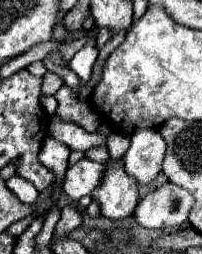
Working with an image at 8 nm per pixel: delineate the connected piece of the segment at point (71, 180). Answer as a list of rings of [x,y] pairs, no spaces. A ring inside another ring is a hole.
[[[83,158],[67,170],[63,190],[69,196],[69,200],[75,202],[86,195],[91,195],[101,180],[103,180],[103,164]]]

